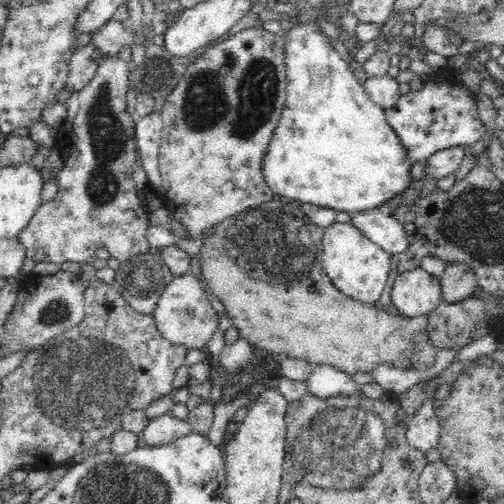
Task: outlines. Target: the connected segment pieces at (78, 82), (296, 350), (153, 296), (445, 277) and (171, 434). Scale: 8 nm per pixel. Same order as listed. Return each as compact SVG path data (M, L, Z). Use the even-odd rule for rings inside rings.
M92 46L76 48L76 52L70 57L65 90L72 94L87 88L95 78L102 60L103 54L97 48Z
M268 202L262 204L260 207L252 210L246 210L234 218L227 219L224 222L214 227L214 232L206 237L203 236L202 252L200 252L199 262L200 270L202 271L202 284L204 288L210 293L214 294L224 304L225 313L228 314L232 320L232 326L235 326L239 332L240 338L248 340L256 353L265 356L286 352L288 356L309 362L313 365L326 364L337 368L340 372L346 374L358 374L358 372L366 372L371 374L380 366L380 364L389 364L394 368L402 368L403 370L416 370L420 371L422 362L416 356L416 348L420 344L422 336L429 336L427 333L428 319L427 315L404 317L397 314L393 309L376 308L371 303L363 303L359 300L353 299L352 296L344 294L332 282L328 273L324 271L323 265L323 229L316 226L306 213L300 208L294 208L291 204L280 204L280 202Z
M150 252L120 263L112 285L138 312L152 313L174 277L162 254Z
M448 264L440 276L443 300L457 303L478 292L475 272L466 264Z
M171 413L157 416L151 419L141 434L143 445L170 444L172 441L194 432L192 425L187 419L178 419L171 416Z

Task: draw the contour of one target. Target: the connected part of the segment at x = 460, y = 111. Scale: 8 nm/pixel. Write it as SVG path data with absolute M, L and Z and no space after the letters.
M447 67L441 71L432 68L432 72L438 72L438 76L432 76L428 84L416 92L409 91L399 99L399 102L385 111L387 122L394 128L400 136L402 143L408 147L408 155L412 161L427 161L432 155L441 150L452 148L453 146L466 146L478 142L481 138L486 138L488 130L484 129L484 124L479 118L477 96L465 86L461 80L461 74L456 68L450 71Z

